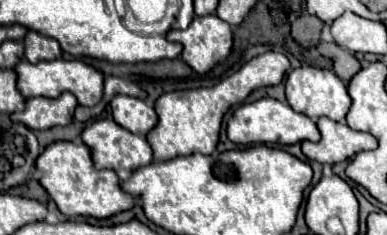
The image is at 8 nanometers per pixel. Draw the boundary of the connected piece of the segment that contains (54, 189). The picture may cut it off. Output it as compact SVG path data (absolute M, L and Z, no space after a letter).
M54 142L46 146L46 150L36 160L36 170L40 172L40 184L64 216L108 218L134 206L132 196L122 192L116 172L96 170L90 150L82 142Z

